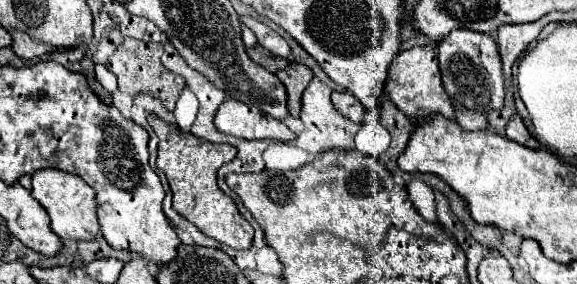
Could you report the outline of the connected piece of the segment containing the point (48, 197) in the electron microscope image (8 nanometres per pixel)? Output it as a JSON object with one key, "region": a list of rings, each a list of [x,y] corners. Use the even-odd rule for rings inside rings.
{"region":[[[46,168],[32,176],[32,196],[42,204],[50,216],[52,232],[62,240],[94,240],[100,232],[96,216],[96,192],[86,186],[80,176],[72,176],[62,170]]]}

